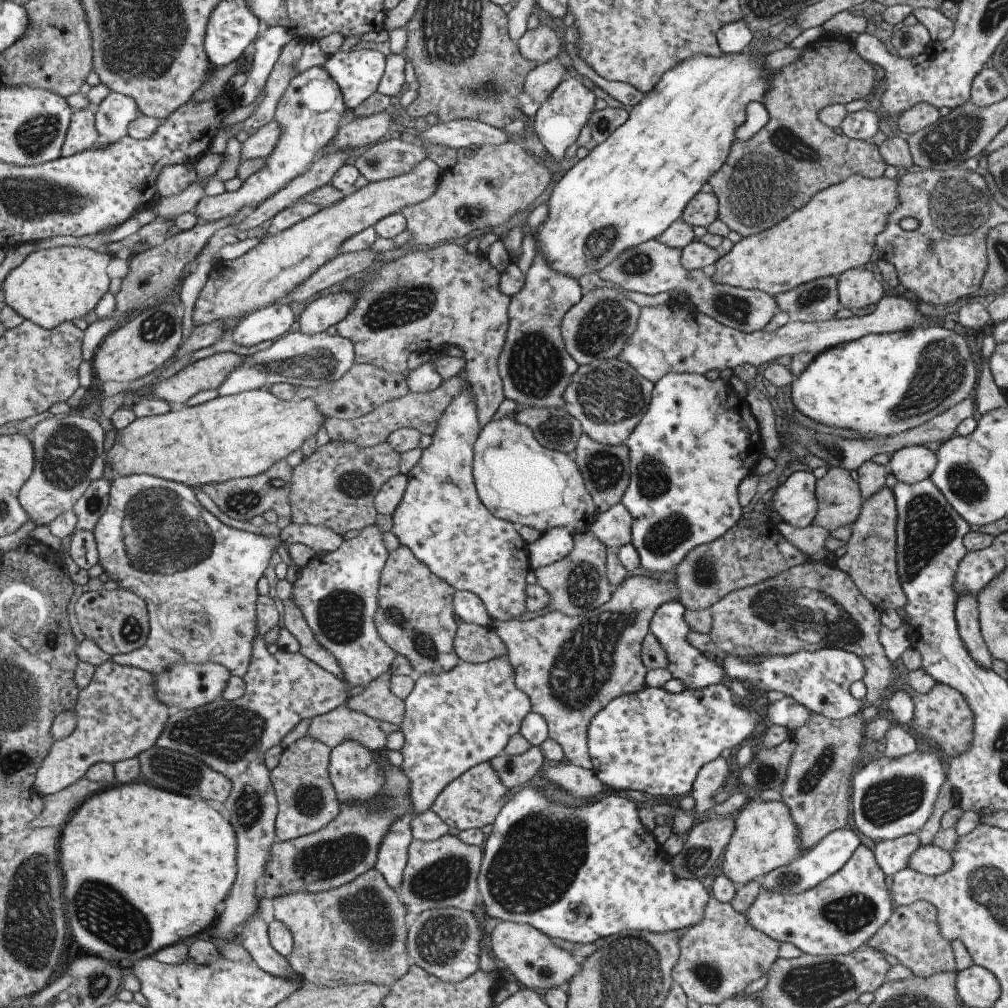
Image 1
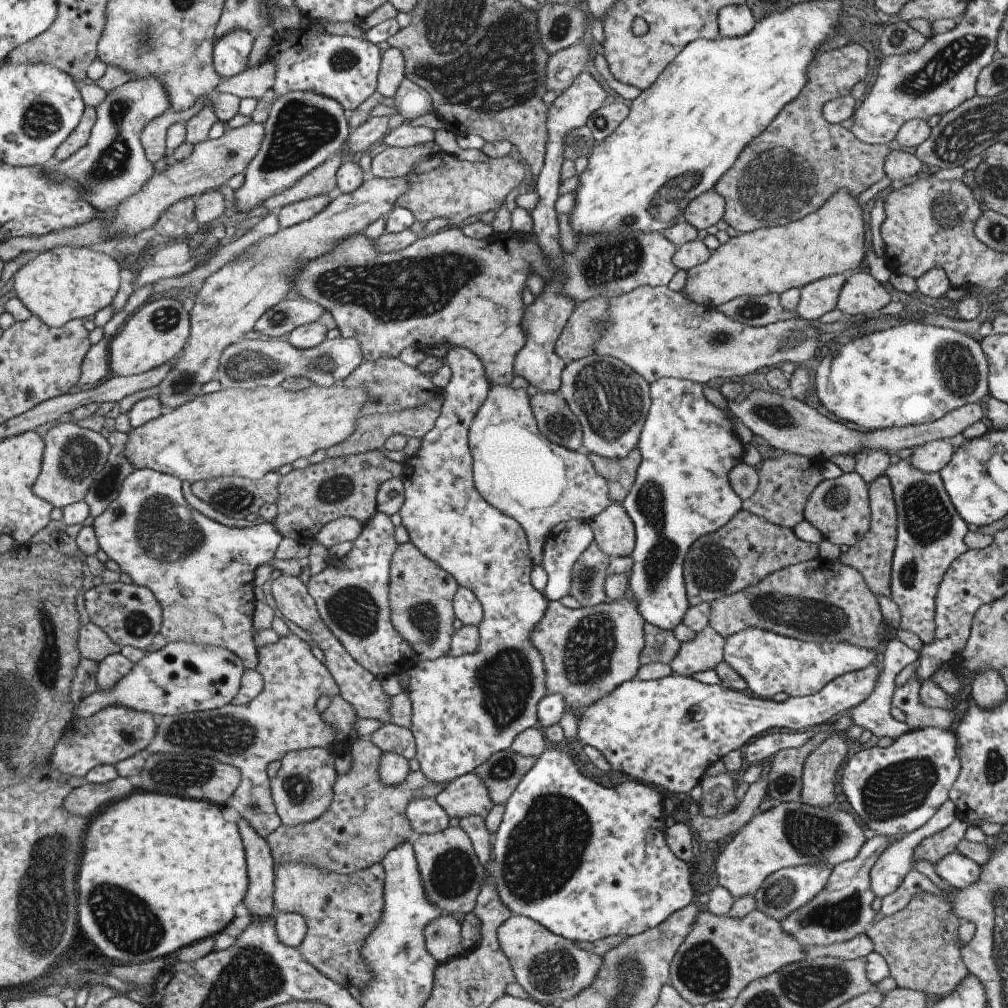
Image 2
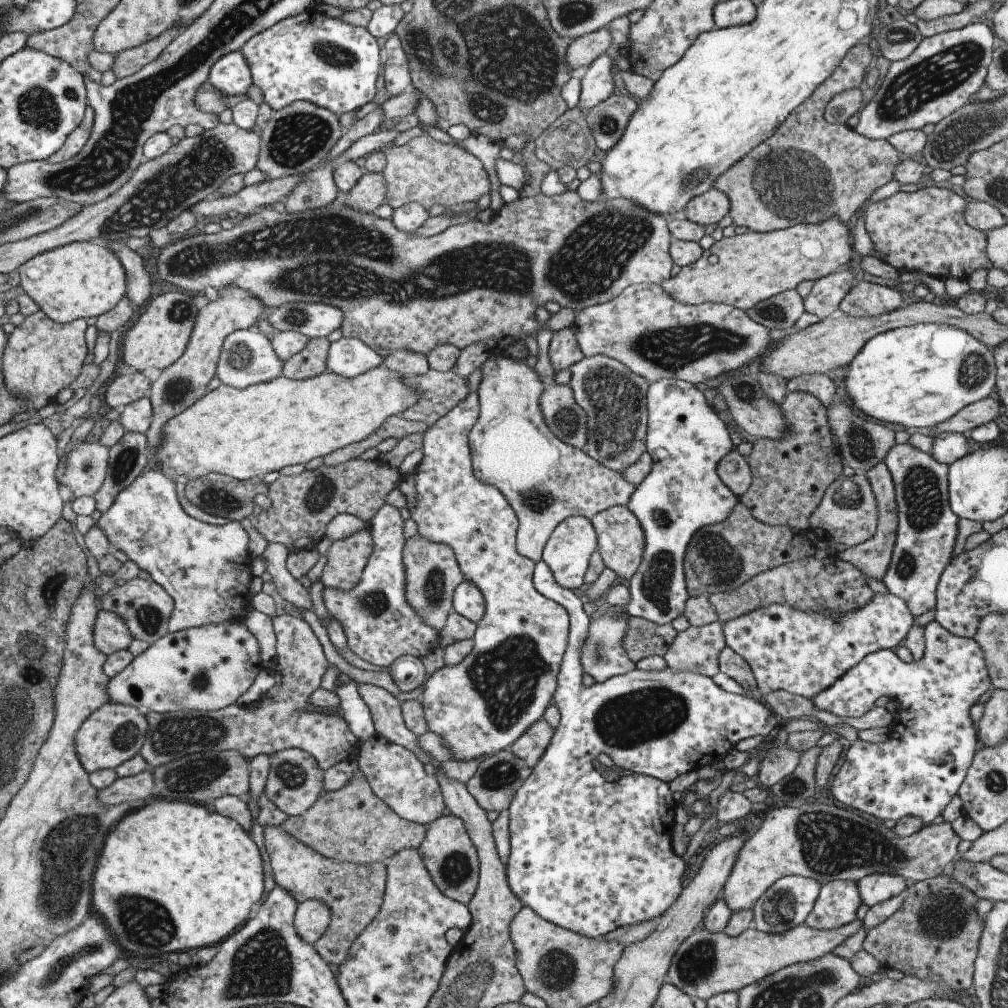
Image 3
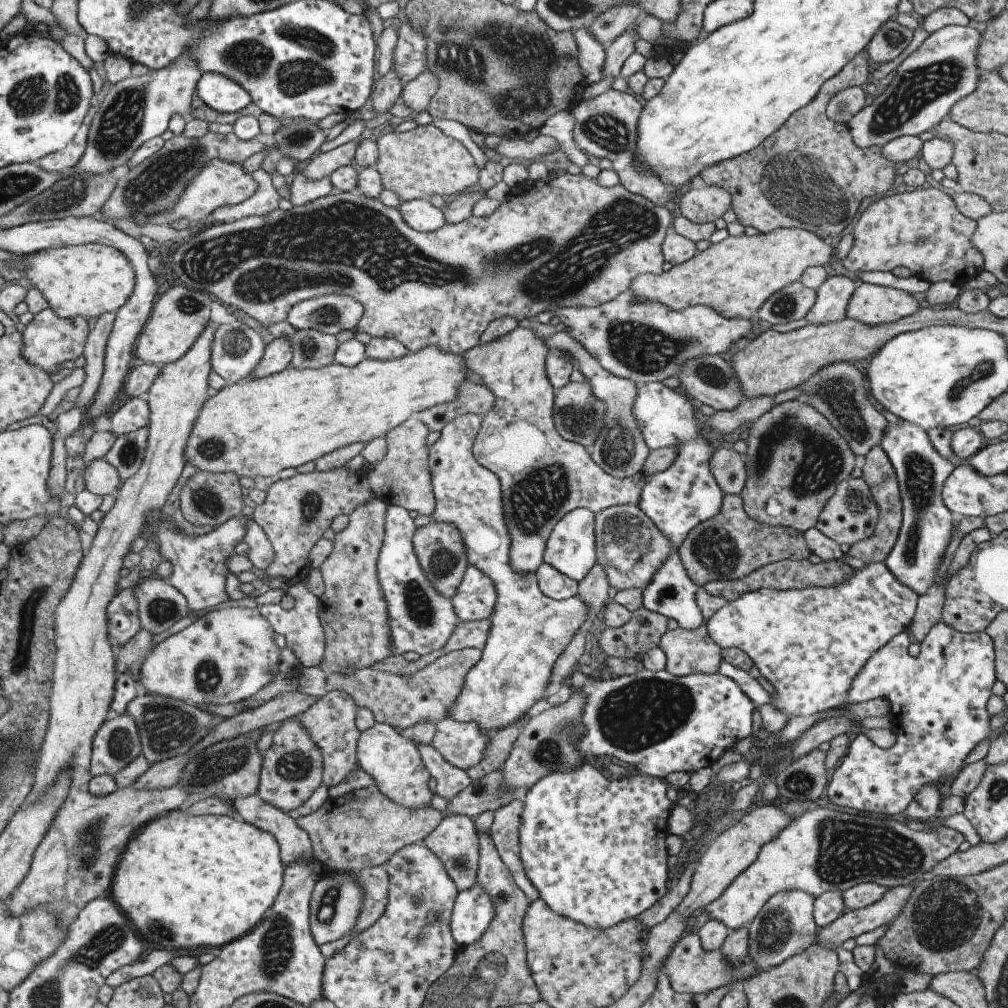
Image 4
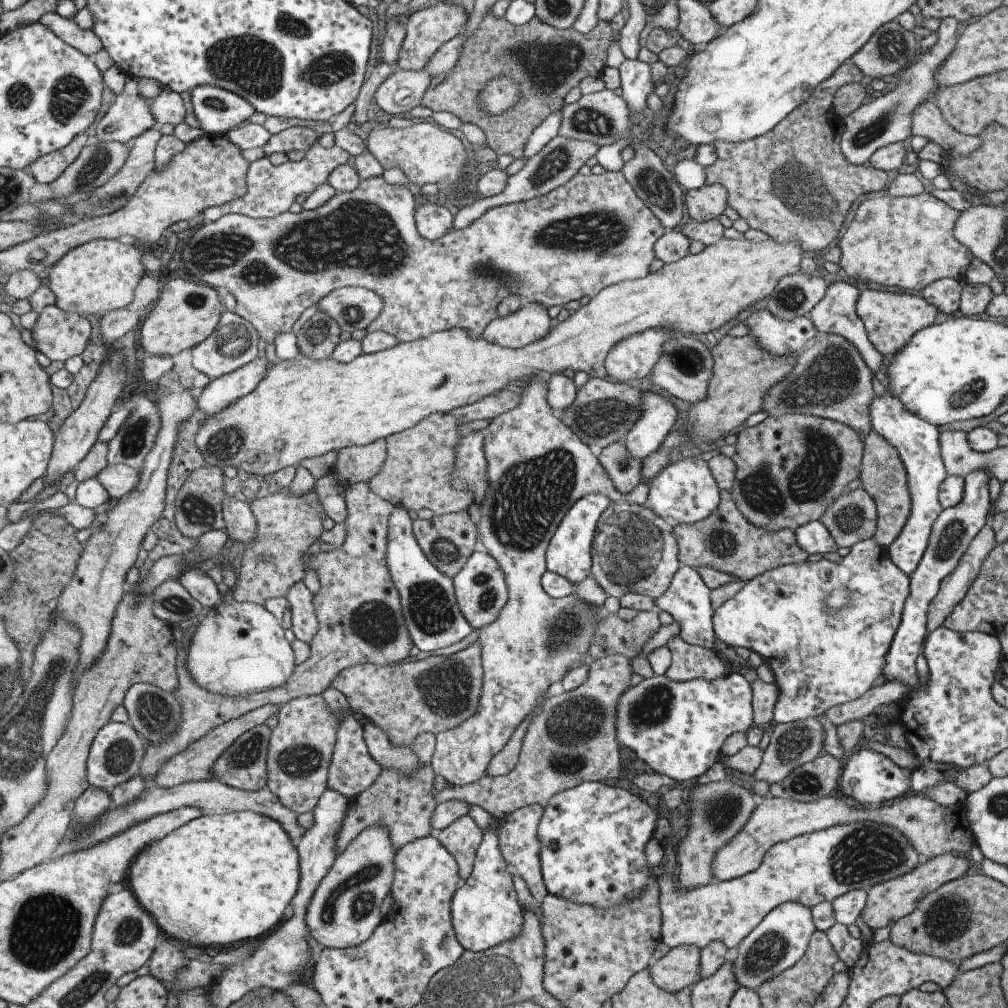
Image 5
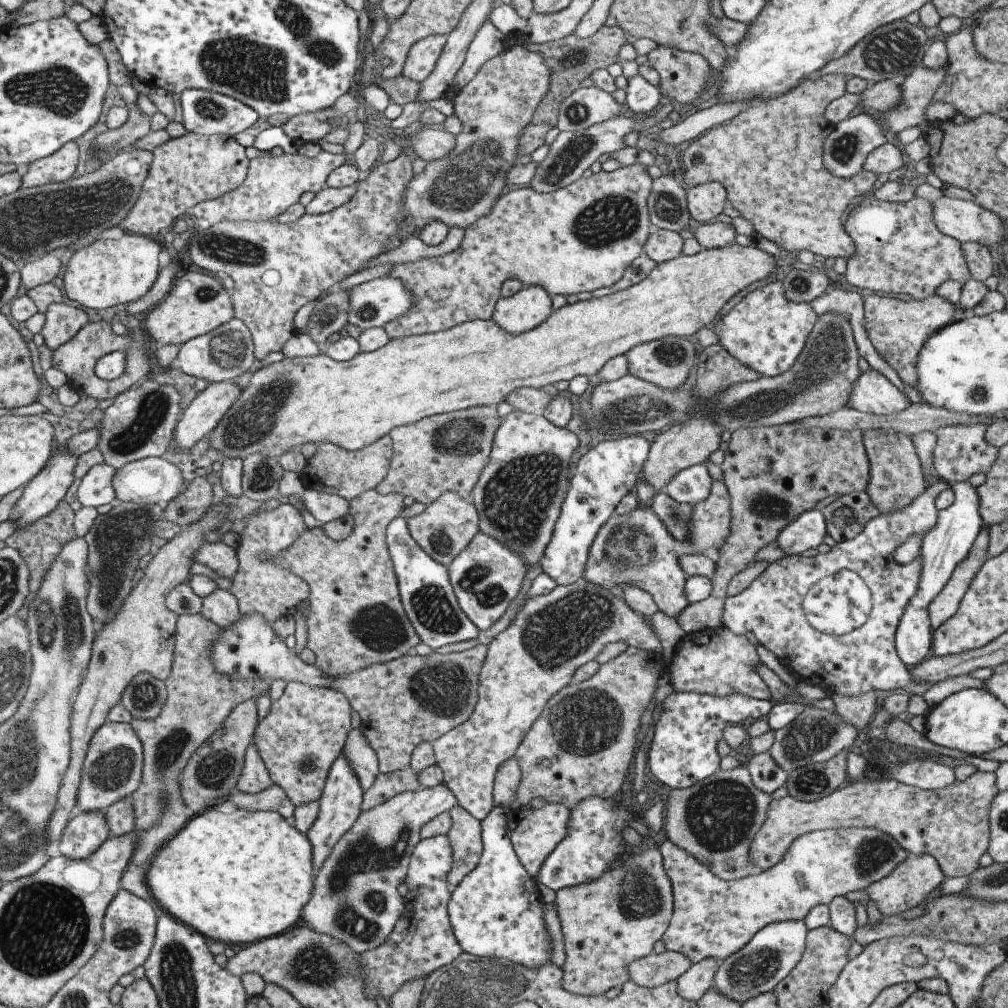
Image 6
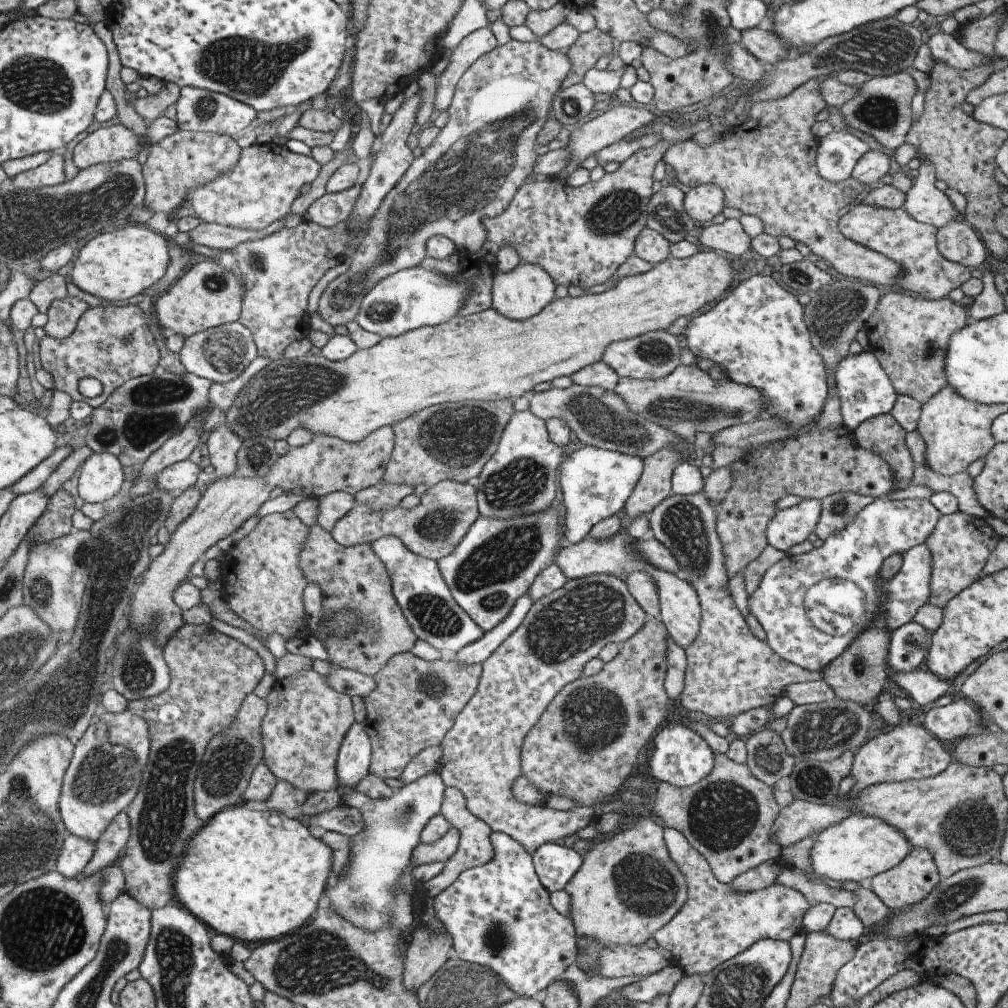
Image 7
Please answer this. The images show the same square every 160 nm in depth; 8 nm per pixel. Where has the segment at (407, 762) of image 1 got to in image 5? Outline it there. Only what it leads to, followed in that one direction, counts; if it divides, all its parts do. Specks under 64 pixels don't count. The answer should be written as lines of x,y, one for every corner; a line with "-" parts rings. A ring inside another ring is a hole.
480,430
469,431
463,435
453,447
453,452
454,461
449,473
450,487
470,493
471,504
479,507
488,490

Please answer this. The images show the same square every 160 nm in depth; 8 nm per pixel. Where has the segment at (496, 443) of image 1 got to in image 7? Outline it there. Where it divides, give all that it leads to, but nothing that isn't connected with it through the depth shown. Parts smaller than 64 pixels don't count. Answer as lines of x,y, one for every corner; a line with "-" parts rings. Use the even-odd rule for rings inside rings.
521,263
508,273
494,272
491,291
491,308
505,318
525,320
541,312
553,300
555,285
551,277
539,266
-
515,411
504,426
495,452
481,467
474,480
478,516
490,519
513,519
540,513
555,498
557,467
563,449
549,437
543,419
527,411
-
589,575
588,577
581,577
578,579
568,579
565,584
561,585
561,596
557,594
551,594
551,596
542,596
538,598
531,608
527,611
527,614
522,618
522,621
518,624
518,627
511,633
503,642
499,643
499,646
493,650
491,654
481,663
482,669
478,678
476,691
473,696
465,703
465,706
461,709
461,712
456,716
453,726
444,734
441,739
439,748
441,749
440,759
438,760
439,765
437,766
437,773
440,779
443,781
445,787
451,787
457,789
463,795
465,806
467,810
482,820
491,831
499,831
505,833
507,836
516,840
523,850
527,854
531,854
534,849
539,848
541,845
549,844
553,840
559,840
559,838
565,838
565,836
571,836
575,834
577,830
585,828
585,826
593,823
595,815
591,807
580,807
579,805
558,811
550,809
549,807
543,806
543,804
523,804
513,800
510,786
520,774
520,752
524,736
533,728
533,725
539,720
541,714
547,705
553,700
553,696
559,692
560,688
563,688
568,682
578,679
581,674
581,669
584,664
593,657
598,656
598,652
606,644
619,643
621,644
624,640
627,640
630,636
633,636
636,632
639,632
647,620
647,615
643,612
643,609
633,600
633,597
629,594
626,584
619,580
617,577
611,575

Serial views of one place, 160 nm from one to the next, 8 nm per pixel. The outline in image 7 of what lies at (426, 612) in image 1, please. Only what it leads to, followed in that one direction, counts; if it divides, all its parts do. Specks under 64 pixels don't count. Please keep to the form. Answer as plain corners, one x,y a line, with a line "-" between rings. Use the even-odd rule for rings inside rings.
441,481
423,492
419,505
411,509
405,510
397,506
376,513
368,506
354,504
331,527
329,534
336,543
344,547
372,543
378,538
393,535
411,552
436,561
446,557
457,546
477,517
474,483

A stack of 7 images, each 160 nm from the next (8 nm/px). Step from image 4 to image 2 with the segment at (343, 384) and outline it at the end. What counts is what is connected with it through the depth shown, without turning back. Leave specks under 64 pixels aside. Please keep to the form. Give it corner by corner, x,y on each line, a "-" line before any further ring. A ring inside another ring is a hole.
340,384
331,385
328,387
311,385
300,391
286,391
277,385
273,388
259,387
254,389
220,389
219,391
208,394
197,394
192,401
187,401
182,405
176,406
171,410
162,412
157,418
151,419
145,422
141,426
130,428
125,433
126,441
122,448
123,456
127,459
127,462
133,469
151,469
160,473
165,473
175,478
178,478
180,482
195,482
204,481
207,479
216,479
217,477
245,477
246,479
257,480
263,475
266,475
269,471
277,470
279,466
283,464
291,464
296,458
308,458
310,454
313,454
317,449
327,450
330,446
345,440
354,429
356,420
359,418
358,412
364,401
365,393
362,388
355,387
354,389
345,388

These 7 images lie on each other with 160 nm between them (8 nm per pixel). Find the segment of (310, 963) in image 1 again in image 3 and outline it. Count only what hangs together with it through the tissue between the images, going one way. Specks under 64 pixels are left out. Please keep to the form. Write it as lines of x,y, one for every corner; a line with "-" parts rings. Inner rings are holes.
263,827
263,844
269,857
271,870
273,872
274,884
282,888
292,896
297,903
313,899
323,903
330,912
327,928
320,934
319,938
311,945
317,954
331,966
340,966
348,957
351,943
361,934
361,931
373,920
382,903
384,895
384,884
386,879
385,862
355,864
332,861
313,852
313,849
297,842
292,836
283,832
279,827

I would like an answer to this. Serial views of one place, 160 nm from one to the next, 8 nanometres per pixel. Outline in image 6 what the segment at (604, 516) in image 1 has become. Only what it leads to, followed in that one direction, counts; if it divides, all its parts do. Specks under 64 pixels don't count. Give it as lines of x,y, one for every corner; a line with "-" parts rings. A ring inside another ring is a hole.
635,507
622,515
612,513
590,544
582,578
607,590
615,585
640,588
652,596
659,611
676,620
678,612
688,602
683,594
687,576
678,563
673,540
650,508

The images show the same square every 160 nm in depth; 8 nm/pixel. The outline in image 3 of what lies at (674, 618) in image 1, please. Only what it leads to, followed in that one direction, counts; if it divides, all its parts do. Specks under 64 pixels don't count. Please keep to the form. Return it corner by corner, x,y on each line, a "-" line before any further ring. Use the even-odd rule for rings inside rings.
659,379
648,383
645,396
645,452
652,458
652,463
649,472
645,473
645,478
633,489
626,502
626,507
635,515
643,531
644,549
635,572
626,582
630,595
623,610
631,617
664,625
682,614
689,597
682,567
688,542
701,528
723,522
739,500
716,473
718,462
731,450
731,442
724,422
705,403
701,391
687,381

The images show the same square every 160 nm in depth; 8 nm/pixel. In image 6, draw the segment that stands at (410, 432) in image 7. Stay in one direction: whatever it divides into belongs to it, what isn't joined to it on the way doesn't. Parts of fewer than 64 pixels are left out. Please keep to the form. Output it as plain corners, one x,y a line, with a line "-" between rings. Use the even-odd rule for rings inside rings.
487,405
469,407
440,415
431,415
413,424
392,428
388,432
392,442
389,468
385,478
374,489
380,495
412,496
414,501
421,502
425,506
447,491
469,500
472,488
487,464
492,438
501,420
495,409
496,407

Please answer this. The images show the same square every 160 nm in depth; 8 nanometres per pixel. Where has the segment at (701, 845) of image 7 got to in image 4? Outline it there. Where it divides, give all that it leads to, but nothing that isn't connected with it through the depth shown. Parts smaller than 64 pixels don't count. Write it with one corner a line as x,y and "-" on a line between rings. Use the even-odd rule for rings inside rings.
694,865
687,867
677,883
673,885
672,889
667,890
662,899
659,899
647,910
640,912
639,915
634,917
634,920
641,923
647,930
663,922
668,917
668,914
683,900
685,893
688,891
690,876
694,869
692,866

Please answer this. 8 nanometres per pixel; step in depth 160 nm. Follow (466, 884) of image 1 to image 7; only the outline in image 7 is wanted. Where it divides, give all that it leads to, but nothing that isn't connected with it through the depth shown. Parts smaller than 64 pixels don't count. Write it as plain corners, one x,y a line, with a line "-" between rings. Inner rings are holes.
451,787
445,788
439,813
447,819
451,827
457,829
459,838
455,852
444,862
442,870
422,883
428,897
432,898
443,892
450,884
453,884
453,881
461,872
485,864
492,855
492,846
488,837
491,832
490,828
467,810
461,792

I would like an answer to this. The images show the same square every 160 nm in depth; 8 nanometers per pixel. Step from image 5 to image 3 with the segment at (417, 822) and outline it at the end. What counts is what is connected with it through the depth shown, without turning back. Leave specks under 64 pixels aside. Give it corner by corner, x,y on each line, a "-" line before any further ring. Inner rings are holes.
359,768
346,784
334,791
323,790
307,811
298,817
287,817
278,827
322,857
362,865
385,862
403,849
416,849
424,837
417,823
397,816
372,791

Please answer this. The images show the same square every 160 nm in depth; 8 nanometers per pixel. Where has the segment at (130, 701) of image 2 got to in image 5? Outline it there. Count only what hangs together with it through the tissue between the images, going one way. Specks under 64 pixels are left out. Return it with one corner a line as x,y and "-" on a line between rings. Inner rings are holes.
225,599
215,607
204,610
197,619
197,625
189,630
190,644
185,653
184,667
193,682
203,690
224,697
247,696
277,688
292,675
296,664
291,647
283,637
284,629
280,621
267,612
263,605

